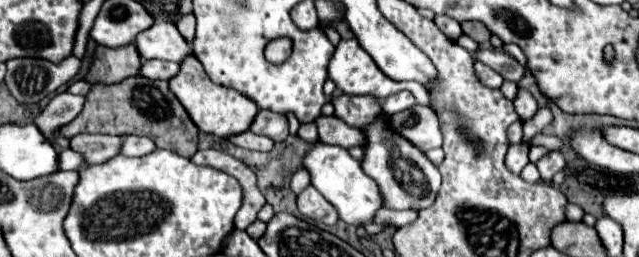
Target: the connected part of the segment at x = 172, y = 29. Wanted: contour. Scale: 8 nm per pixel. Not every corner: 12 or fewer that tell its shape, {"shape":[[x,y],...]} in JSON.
{"shape":[[159,21],[137,35],[141,59],[181,63],[193,53],[177,27]]}

